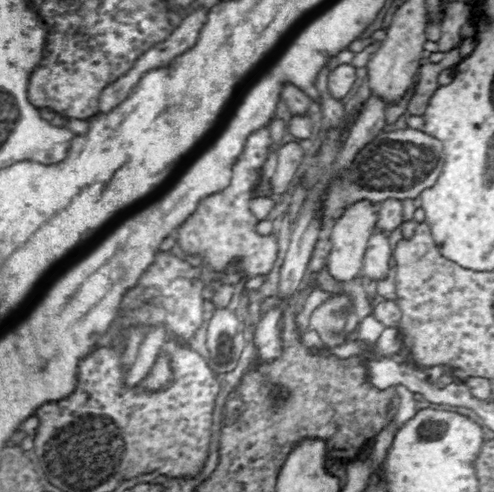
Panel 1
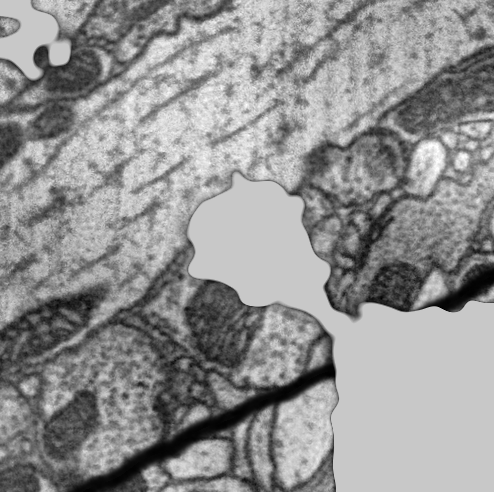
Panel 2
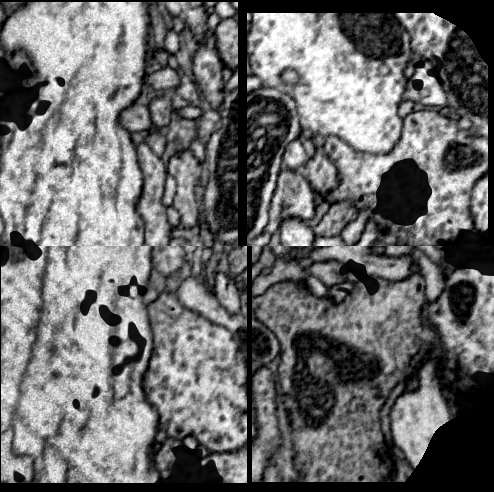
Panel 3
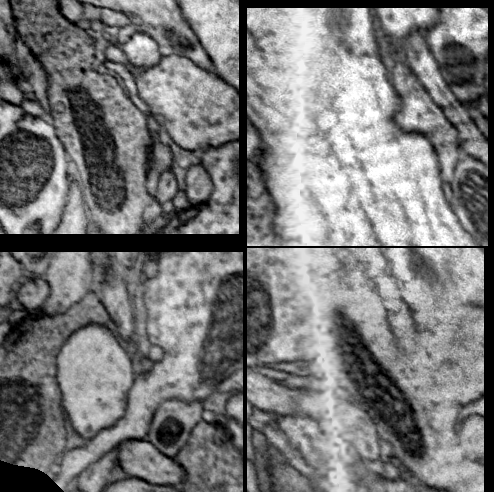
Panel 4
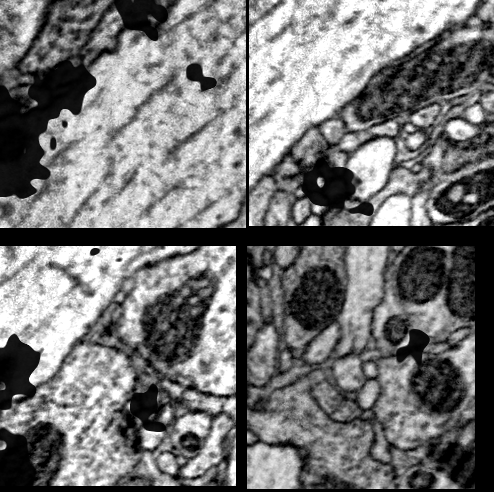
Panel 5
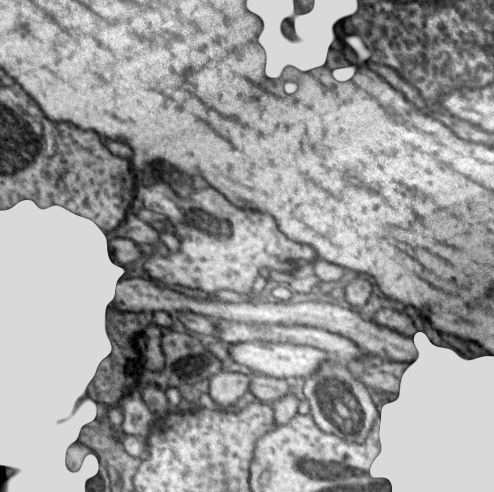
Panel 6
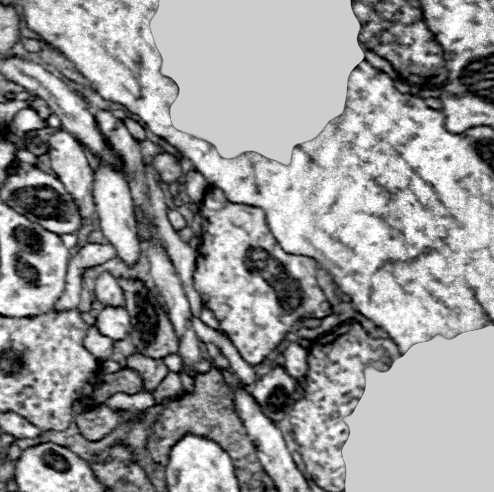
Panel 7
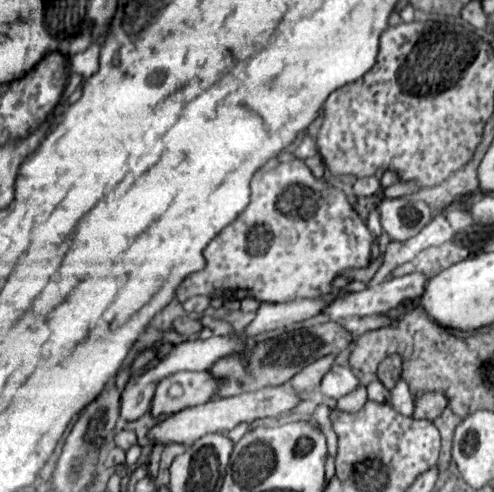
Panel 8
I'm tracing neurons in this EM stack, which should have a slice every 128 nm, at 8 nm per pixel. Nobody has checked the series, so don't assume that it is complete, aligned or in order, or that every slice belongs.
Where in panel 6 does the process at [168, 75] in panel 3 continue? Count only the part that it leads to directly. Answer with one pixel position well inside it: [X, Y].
[391, 320]

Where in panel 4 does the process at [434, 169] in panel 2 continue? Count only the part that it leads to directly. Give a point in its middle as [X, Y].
[143, 51]

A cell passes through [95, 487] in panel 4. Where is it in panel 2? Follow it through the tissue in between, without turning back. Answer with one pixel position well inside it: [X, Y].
[259, 450]

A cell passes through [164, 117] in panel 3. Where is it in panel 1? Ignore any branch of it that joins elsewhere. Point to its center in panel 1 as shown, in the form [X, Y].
[302, 128]

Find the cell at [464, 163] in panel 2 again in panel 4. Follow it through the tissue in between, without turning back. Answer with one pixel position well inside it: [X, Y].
[199, 109]

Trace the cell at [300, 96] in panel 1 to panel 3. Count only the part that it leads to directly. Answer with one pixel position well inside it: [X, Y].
[138, 118]

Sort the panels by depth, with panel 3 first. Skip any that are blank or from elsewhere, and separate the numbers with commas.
3, 1, 6, 7, 8, 5, 2, 4

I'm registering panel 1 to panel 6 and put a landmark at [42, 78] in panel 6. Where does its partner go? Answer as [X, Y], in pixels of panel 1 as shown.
[36, 387]

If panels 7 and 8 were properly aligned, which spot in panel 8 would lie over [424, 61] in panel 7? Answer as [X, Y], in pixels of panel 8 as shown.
[54, 75]

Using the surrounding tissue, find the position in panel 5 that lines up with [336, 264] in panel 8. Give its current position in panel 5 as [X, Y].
[231, 355]

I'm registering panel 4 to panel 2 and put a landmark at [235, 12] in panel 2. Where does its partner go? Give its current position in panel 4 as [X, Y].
[374, 70]

